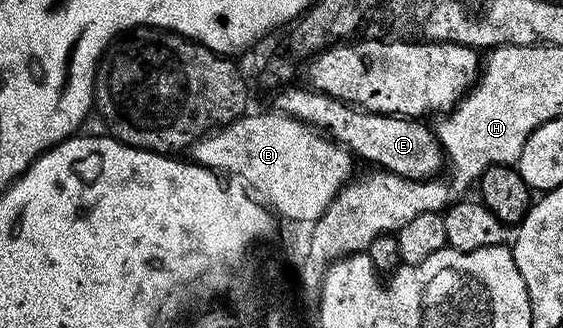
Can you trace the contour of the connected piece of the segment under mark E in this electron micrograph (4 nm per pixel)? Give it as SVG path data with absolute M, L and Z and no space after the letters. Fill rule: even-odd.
M287 86L279 90L274 103L283 115L309 123L311 127L325 133L359 160L367 159L370 165L392 175L405 179L433 179L444 167L444 152L437 134L425 127L418 117L404 115L381 115L379 111L363 111L351 104L333 99L321 91L307 89L305 86Z

